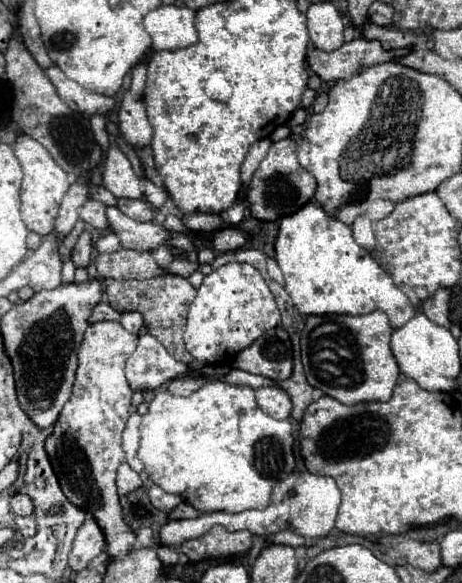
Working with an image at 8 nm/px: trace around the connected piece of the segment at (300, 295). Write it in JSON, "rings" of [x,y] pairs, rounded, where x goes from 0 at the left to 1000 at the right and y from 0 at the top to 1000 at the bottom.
{"rings":[[[667,346],[636,367],[623,367],[606,377],[593,439],[615,470],[615,494],[649,539],[786,540],[810,532],[827,532],[840,539],[848,563],[866,563],[870,556],[879,556],[879,549],[887,549],[887,542],[896,542],[896,525],[887,521],[887,515],[879,515],[879,504],[857,494],[857,487],[844,480],[835,463],[805,443],[805,436],[771,419],[762,391],[727,374],[714,374],[693,350]]]}

